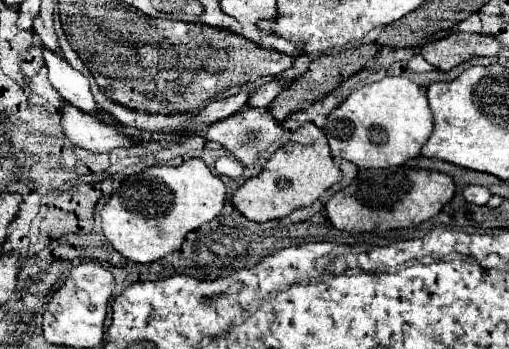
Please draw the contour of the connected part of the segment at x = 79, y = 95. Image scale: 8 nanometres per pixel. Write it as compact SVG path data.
M44 48L44 62L46 62L46 68L48 68L50 84L56 88L56 92L66 102L70 102L72 106L76 106L76 108L80 108L88 114L100 110L100 106L94 102L94 98L90 94L88 78L82 76L76 68L72 68L64 60L64 56Z

